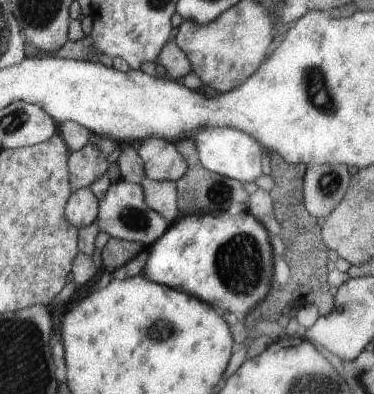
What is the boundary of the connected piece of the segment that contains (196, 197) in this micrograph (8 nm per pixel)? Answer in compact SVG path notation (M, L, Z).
M185 136L176 142L177 151L183 156L187 162L187 170L180 179L175 180L175 189L177 192L177 207L181 216L186 215L207 215L223 216L226 214L226 209L232 204L242 204L247 202L249 194L242 187L241 182L230 177L218 173L210 172L206 167L203 167L197 155L195 142L190 136Z

